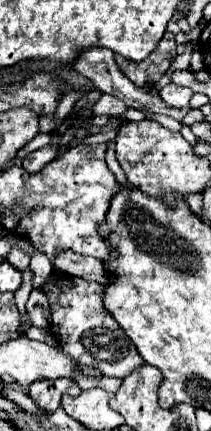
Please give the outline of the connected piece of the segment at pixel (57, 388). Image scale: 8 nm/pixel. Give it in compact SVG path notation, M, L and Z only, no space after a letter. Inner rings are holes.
M37 380L37 384L29 386L29 396L33 398L33 402L49 412L55 412L61 406L61 396L63 394L71 394L71 396L79 396L81 388L77 386L77 382L73 380Z

